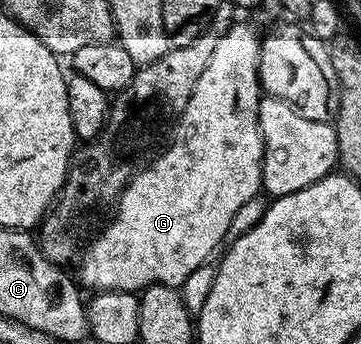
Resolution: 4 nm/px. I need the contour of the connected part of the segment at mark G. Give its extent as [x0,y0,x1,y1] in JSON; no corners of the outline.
[79,22,265,294]

